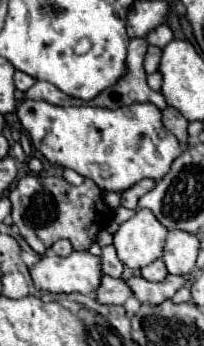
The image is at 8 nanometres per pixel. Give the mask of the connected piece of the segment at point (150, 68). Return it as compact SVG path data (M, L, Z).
M150 45L148 51L146 51L146 59L144 59L144 71L146 73L154 73L160 65L160 55L162 55L162 49L160 47L154 47Z

